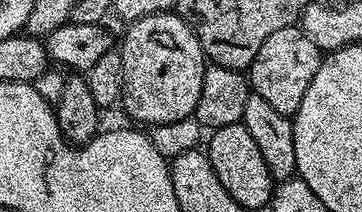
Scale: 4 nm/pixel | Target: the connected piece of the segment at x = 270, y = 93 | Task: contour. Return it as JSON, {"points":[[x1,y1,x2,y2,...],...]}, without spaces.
{"points":[[301,26,276,29,276,33,272,33,272,37,260,45,260,53,256,53,250,63,248,82,253,94,268,101,276,113,293,117,300,109,300,101,304,101,304,93,308,93,308,85,312,85,312,77,316,77,323,58,323,52,312,45,312,41,308,41]]}

